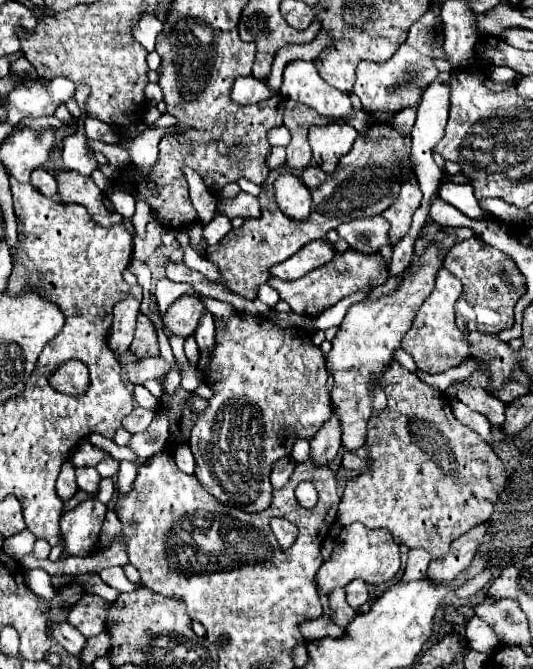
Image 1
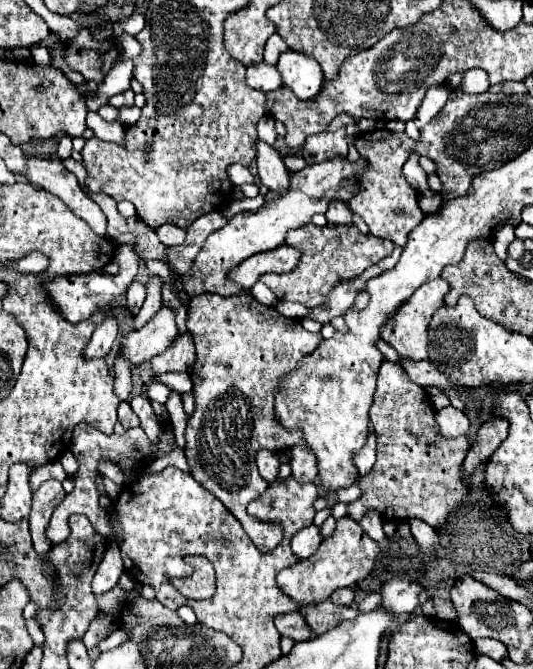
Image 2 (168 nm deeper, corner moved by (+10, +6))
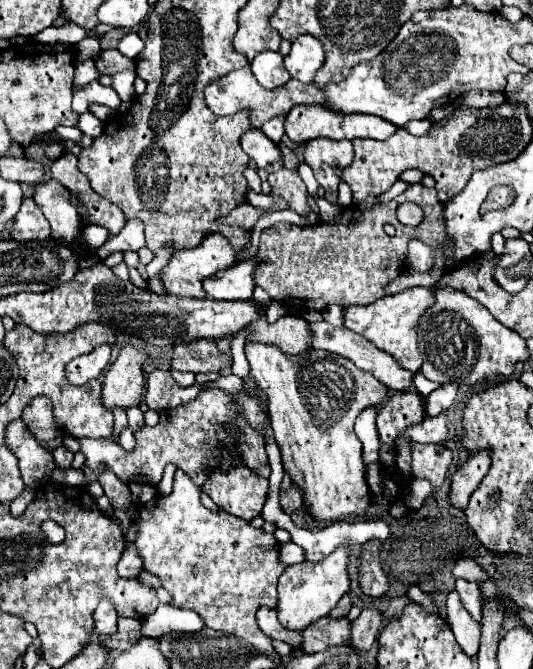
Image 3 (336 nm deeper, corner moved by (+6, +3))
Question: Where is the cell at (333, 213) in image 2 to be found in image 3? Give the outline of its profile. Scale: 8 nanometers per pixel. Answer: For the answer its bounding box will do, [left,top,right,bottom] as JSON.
[305,138,353,204]

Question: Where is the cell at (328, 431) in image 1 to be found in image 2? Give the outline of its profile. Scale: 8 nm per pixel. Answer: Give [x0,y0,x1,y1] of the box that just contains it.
[291,445,317,483]

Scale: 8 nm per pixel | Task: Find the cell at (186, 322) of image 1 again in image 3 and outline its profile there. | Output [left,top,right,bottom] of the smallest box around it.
[103,344,151,406]

